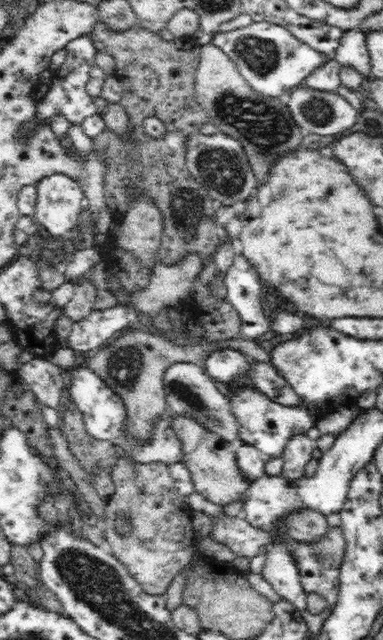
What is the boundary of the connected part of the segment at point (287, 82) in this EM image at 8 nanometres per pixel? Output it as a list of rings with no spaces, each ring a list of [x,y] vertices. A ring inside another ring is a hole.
[[[253,22],[241,29],[218,31],[210,44],[229,57],[254,93],[265,98],[284,99],[325,59],[324,54],[302,43],[284,27],[269,22]]]

